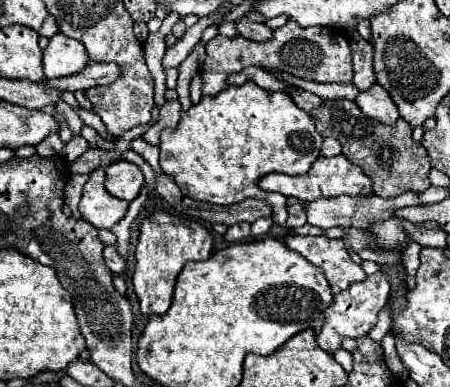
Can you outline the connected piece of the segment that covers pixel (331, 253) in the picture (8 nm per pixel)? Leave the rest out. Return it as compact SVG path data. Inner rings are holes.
M287 236L285 244L313 266L321 268L329 284L333 284L333 292L341 292L349 288L351 282L361 282L365 278L363 268L349 258L343 240L325 236Z

